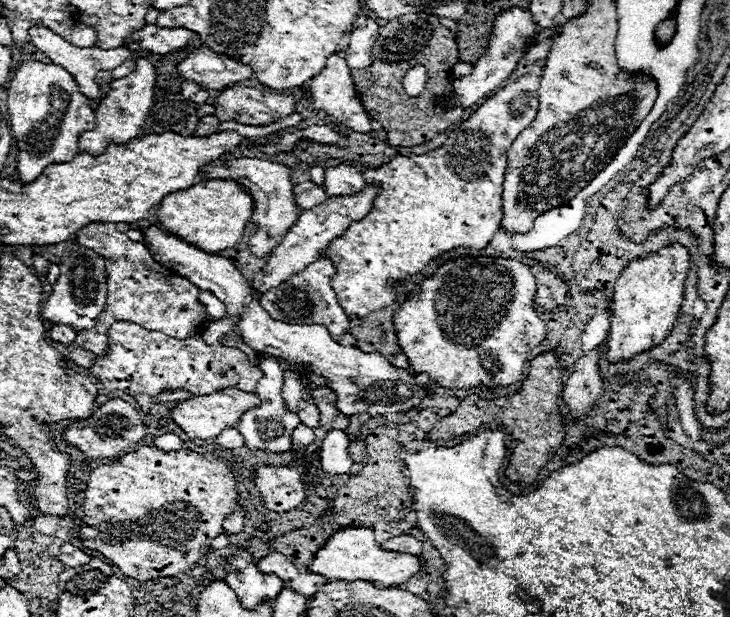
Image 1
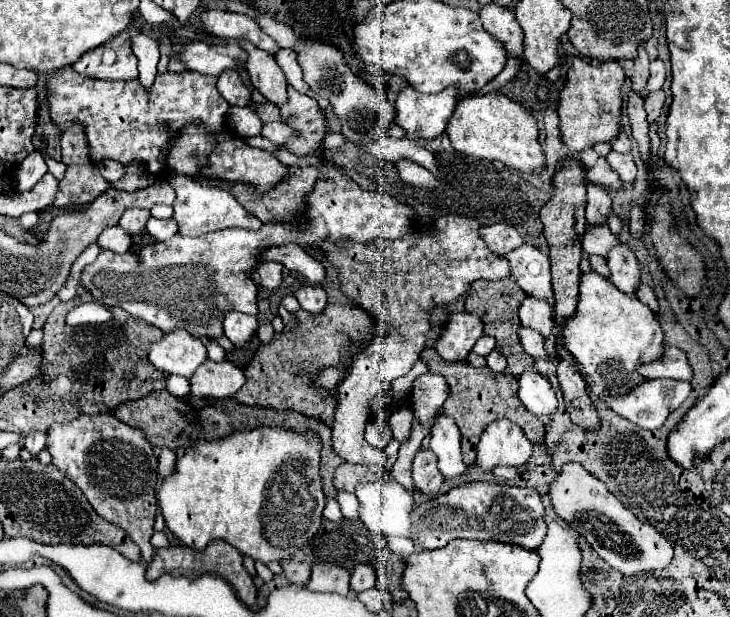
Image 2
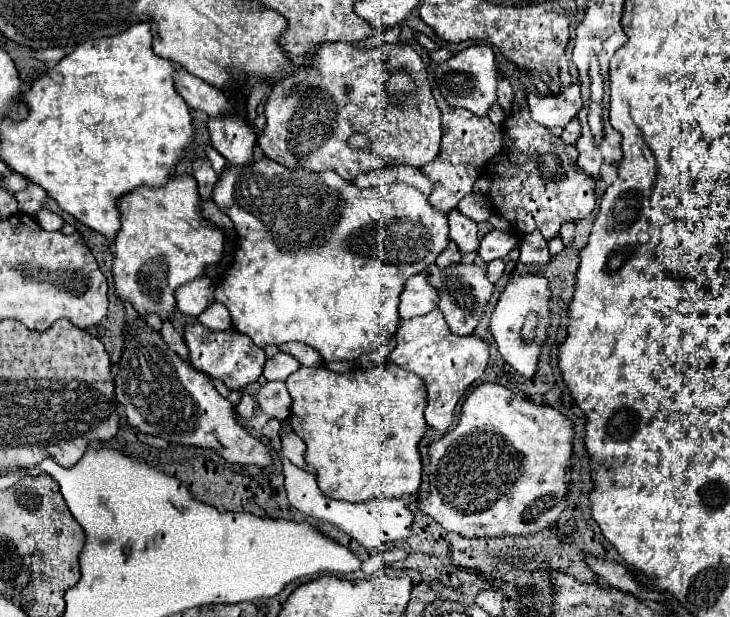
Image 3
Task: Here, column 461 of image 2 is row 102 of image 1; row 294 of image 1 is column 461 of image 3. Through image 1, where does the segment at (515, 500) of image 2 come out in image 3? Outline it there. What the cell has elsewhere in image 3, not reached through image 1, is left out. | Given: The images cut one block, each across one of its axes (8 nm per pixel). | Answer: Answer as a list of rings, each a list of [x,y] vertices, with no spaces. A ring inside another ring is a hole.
[[[436,308],[426,316],[412,318],[408,322],[402,322],[396,332],[396,348],[390,352],[390,362],[402,366],[408,372],[418,374],[428,392],[428,404],[424,410],[424,418],[428,426],[446,432],[452,424],[452,412],[458,400],[464,396],[468,386],[482,378],[484,368],[488,364],[490,344],[486,340],[480,340],[478,336],[456,336],[450,332],[442,312]]]

